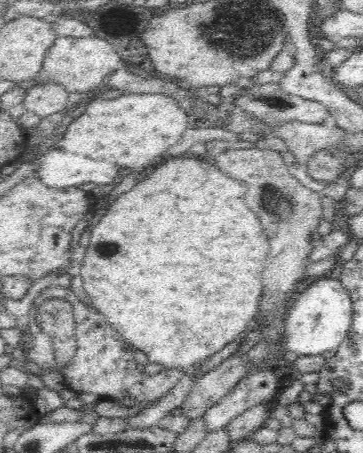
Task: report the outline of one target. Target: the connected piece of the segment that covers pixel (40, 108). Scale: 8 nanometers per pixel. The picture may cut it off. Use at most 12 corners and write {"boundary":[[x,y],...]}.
{"boundary":[[37,84],[24,98],[42,118],[71,110],[75,99],[61,84]]}

